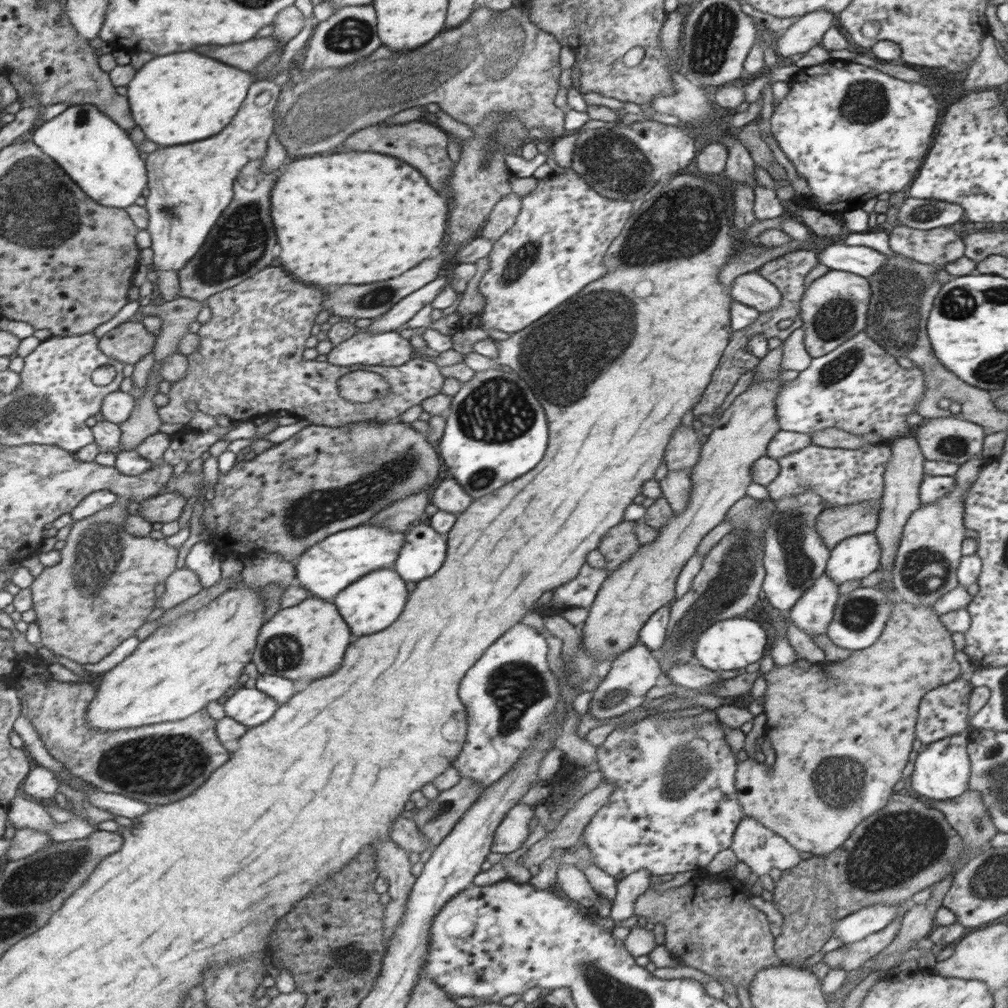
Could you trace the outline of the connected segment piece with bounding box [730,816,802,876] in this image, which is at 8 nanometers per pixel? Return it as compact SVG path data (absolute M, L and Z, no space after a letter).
M750 816L740 820L730 849L738 862L746 864L757 876L767 874L771 868L780 871L793 868L802 860L796 848Z

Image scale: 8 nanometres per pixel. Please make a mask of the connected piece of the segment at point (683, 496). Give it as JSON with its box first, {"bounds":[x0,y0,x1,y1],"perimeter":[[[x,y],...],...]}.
{"bounds":[658,470,692,514],"perimeter":[[[669,470],[658,481],[658,485],[662,497],[668,502],[674,514],[678,514],[678,512],[682,512],[686,508],[692,487],[689,470]]]}

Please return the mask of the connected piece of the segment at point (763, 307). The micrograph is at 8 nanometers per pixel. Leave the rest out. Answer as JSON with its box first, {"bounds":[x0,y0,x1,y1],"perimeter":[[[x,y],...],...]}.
{"bounds":[729,271,780,312],"perimeter":[[[757,271],[736,276],[729,286],[732,300],[757,312],[769,312],[780,303],[780,292]]]}

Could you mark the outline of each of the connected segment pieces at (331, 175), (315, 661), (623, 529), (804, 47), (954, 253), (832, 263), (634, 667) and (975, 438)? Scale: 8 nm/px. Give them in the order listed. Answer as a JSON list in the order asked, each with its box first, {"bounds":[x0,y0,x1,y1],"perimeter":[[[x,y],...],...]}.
[{"bounds":[273,152,448,288],"perimeter":[[[343,152],[343,154],[331,154],[321,158],[315,156],[315,158],[291,162],[291,168],[287,168],[287,172],[277,180],[277,188],[273,188],[273,220],[277,224],[277,232],[283,248],[279,258],[283,266],[289,268],[287,272],[293,272],[293,276],[297,276],[305,284],[315,284],[321,288],[343,286],[343,284],[371,284],[375,280],[387,280],[387,278],[399,276],[401,272],[419,264],[423,258],[429,258],[431,254],[435,256],[439,252],[437,248],[445,236],[445,226],[448,226],[445,200],[427,186],[425,178],[409,164],[385,154],[375,154],[375,152]]]},{"bounds":[252,596,354,680],"perimeter":[[[311,596],[297,606],[282,608],[273,620],[264,624],[252,662],[259,674],[277,674],[291,680],[319,680],[341,668],[354,639],[352,628],[337,605]]]},{"bounds":[599,522,640,572],"perimeter":[[[633,522],[617,524],[609,529],[600,541],[599,554],[605,560],[607,572],[615,571],[621,563],[627,561],[639,546],[640,537],[633,532]]]},{"bounds":[772,11,833,58],"perimeter":[[[813,11],[800,16],[774,41],[772,48],[783,58],[807,53],[813,46],[820,45],[823,34],[831,24],[833,15],[827,11]]]},{"bounds":[888,225,963,268],"perimeter":[[[905,225],[893,227],[888,245],[893,253],[912,258],[921,264],[943,268],[963,254],[963,242],[947,226],[932,229],[912,229]]]},{"bounds":[819,242,888,278],"perimeter":[[[833,242],[819,250],[820,263],[831,270],[851,272],[869,278],[885,266],[888,256],[868,246],[847,246]]]},{"bounds":[588,645,661,720],"perimeter":[[[633,645],[631,648],[620,652],[611,662],[611,668],[607,675],[601,679],[597,687],[593,690],[593,695],[588,703],[589,714],[593,718],[605,720],[620,716],[633,710],[645,700],[645,692],[655,686],[657,676],[661,674],[657,660],[651,656],[651,651],[645,645]]]},{"bounds":[914,416,983,464],"perimeter":[[[941,416],[937,418],[929,418],[927,423],[916,426],[914,436],[919,443],[920,451],[924,460],[938,460],[950,462],[953,464],[961,464],[969,460],[971,456],[981,452],[983,448],[983,428],[979,424],[971,424],[960,416]]]}]

